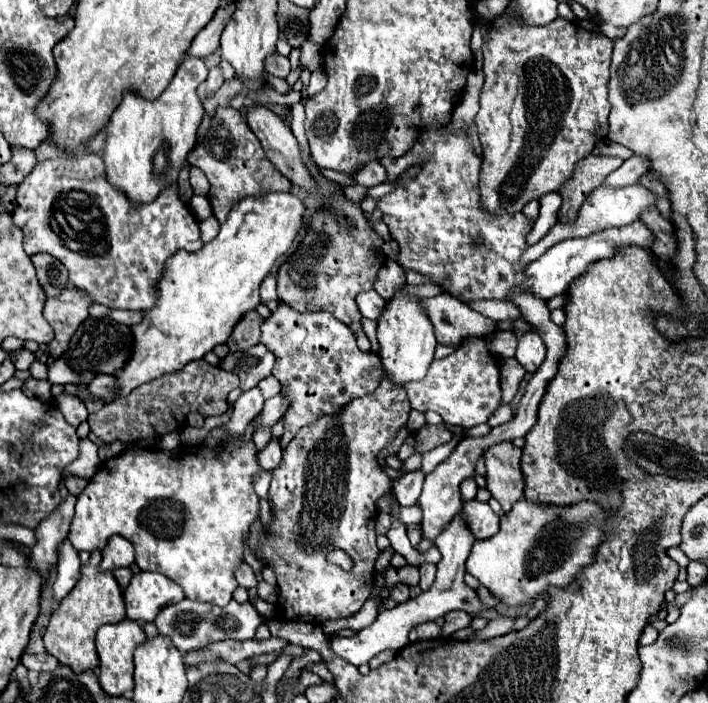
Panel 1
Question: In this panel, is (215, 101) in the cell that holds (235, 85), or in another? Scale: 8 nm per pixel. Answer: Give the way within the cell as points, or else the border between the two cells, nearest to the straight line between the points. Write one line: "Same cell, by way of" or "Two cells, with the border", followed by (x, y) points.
Same cell, by way of (225, 92)

